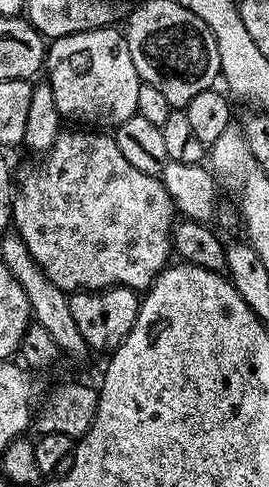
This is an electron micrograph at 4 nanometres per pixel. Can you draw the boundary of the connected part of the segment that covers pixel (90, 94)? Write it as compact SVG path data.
M115 27L55 38L44 64L59 114L76 124L116 128L139 111L142 81L132 63L125 35Z

